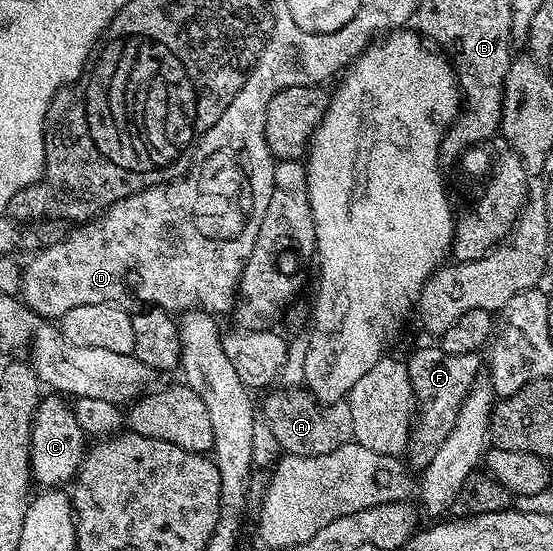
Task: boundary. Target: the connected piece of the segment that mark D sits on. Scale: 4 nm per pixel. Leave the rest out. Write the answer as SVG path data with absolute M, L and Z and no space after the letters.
M199 171L195 175L197 177L193 177L193 179L177 177L174 183L162 182L155 188L147 188L134 195L128 195L126 199L115 201L104 213L98 214L92 221L86 222L89 223L86 227L81 227L78 231L71 232L62 243L53 243L50 247L39 252L29 264L24 264L23 267L20 294L23 296L23 302L26 306L34 314L40 315L49 321L66 315L68 311L75 309L79 305L99 305L100 303L121 305L126 302L124 299L134 299L135 302L141 303L137 305L152 305L170 313L184 313L196 308L198 305L210 313L229 311L232 309L233 303L235 307L235 300L239 295L241 275L244 272L245 263L251 257L251 251L255 249L255 241L251 241L249 235L241 237L241 241L239 241L239 239L229 239L227 235L223 235L223 231L219 231L219 235L213 233L213 227L219 227L219 223L227 223L227 216L217 209L217 201L214 196L206 195L207 183L205 180L207 180L207 177L203 177Z

